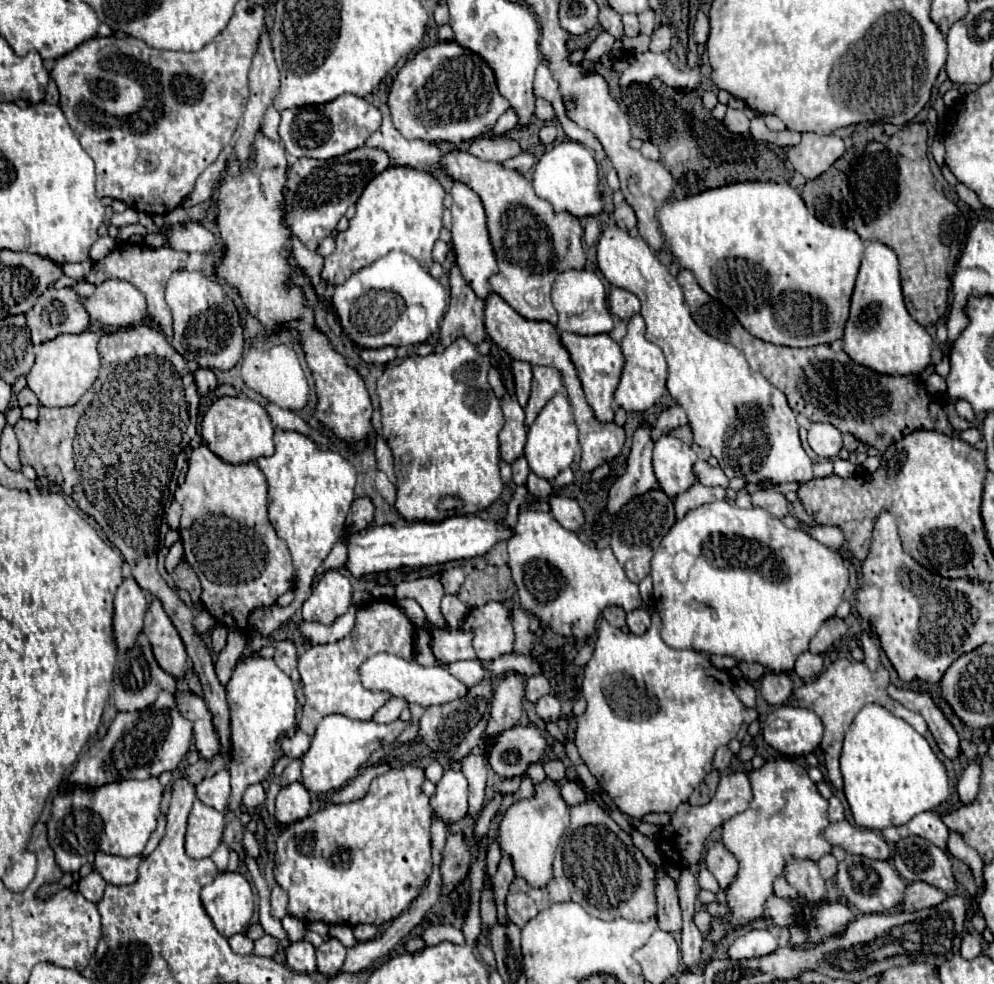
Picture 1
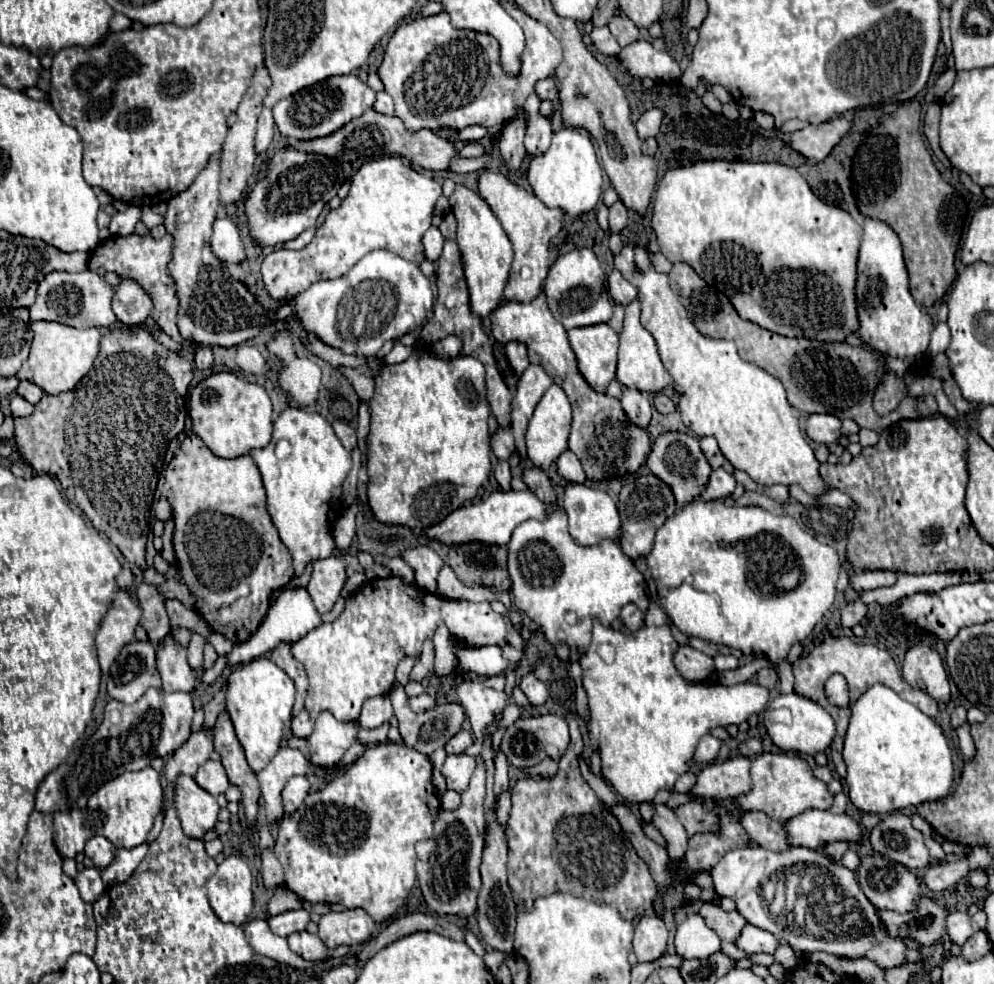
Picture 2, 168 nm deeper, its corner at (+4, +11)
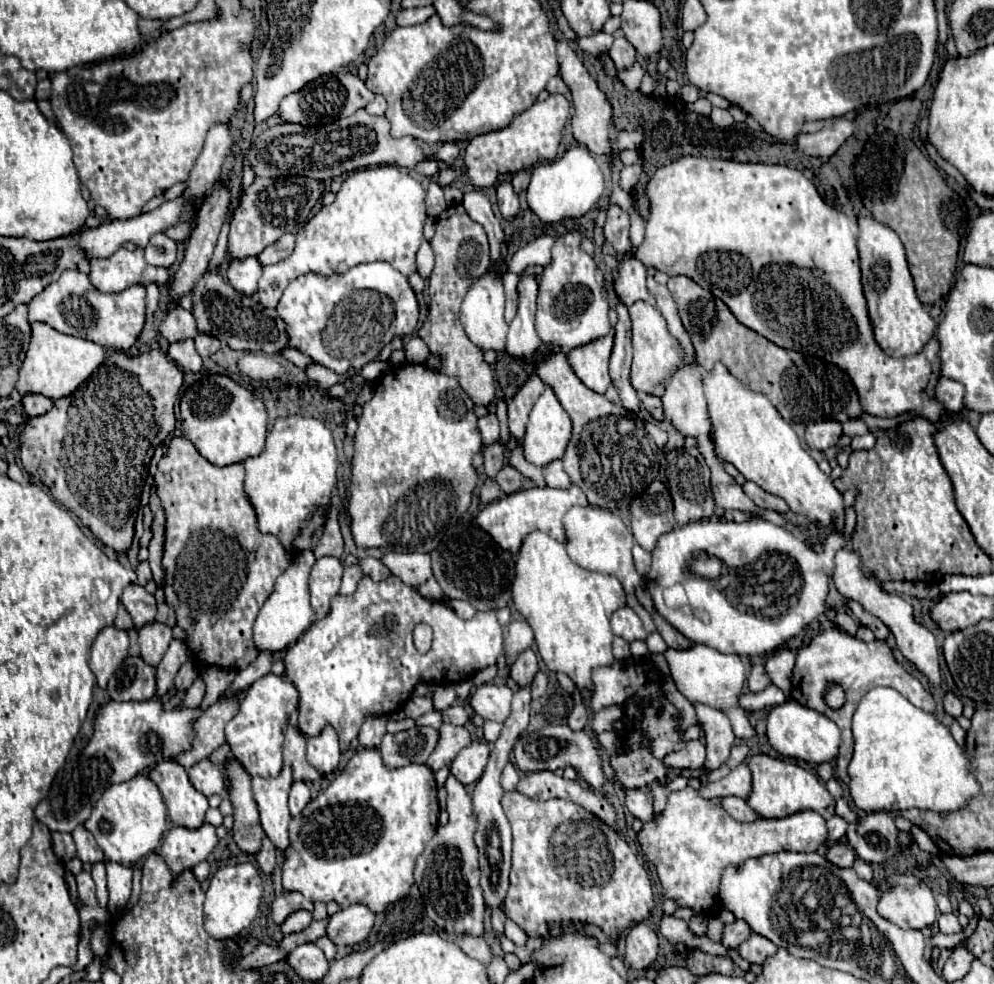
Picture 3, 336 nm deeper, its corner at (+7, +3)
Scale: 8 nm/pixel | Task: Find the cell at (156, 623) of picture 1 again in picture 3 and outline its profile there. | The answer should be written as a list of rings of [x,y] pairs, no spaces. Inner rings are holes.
[[[127,585],[121,595],[121,601],[129,611],[129,615],[133,617],[135,629],[141,629],[155,621],[155,613],[157,613],[155,597],[147,593],[141,585]]]

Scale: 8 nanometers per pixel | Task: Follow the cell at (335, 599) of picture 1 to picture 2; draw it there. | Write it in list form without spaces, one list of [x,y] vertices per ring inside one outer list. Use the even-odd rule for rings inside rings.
[[[336,555],[318,559],[314,563],[308,591],[320,613],[330,613],[334,603],[338,601],[340,591],[344,587],[344,579],[346,579],[344,569],[346,569],[346,565]]]

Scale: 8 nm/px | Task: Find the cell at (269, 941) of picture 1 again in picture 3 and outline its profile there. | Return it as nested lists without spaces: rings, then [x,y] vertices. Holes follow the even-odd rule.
[[[295,911],[293,915],[289,915],[289,917],[283,921],[281,933],[283,933],[283,935],[299,933],[299,931],[303,931],[309,923],[311,923],[311,913],[309,913],[309,911]]]

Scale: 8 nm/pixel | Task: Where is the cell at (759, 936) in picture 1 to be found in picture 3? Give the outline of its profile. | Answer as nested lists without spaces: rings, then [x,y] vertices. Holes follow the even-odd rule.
[[[751,933],[747,941],[743,941],[739,947],[737,947],[739,955],[749,961],[749,963],[757,963],[757,965],[763,965],[767,957],[771,957],[773,953],[777,953],[777,947],[765,939],[763,935],[757,935],[757,933]]]

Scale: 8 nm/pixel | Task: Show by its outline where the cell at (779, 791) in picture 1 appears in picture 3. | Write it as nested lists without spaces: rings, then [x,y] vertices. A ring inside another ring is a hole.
[[[753,755],[747,761],[747,765],[753,773],[753,793],[749,795],[747,805],[759,817],[781,819],[781,817],[789,817],[805,809],[817,811],[823,819],[829,819],[831,815],[835,815],[835,799],[829,795],[825,785],[819,783],[819,779],[813,773],[805,771],[803,767],[781,761],[781,759],[773,759],[767,755]]]

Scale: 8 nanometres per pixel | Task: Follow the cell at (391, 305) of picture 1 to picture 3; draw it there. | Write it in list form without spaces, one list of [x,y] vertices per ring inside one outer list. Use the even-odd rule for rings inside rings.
[[[375,261],[357,265],[337,277],[321,277],[317,273],[297,277],[297,281],[291,281],[289,289],[285,289],[277,305],[277,313],[289,325],[291,347],[307,353],[315,363],[321,363],[335,373],[345,373],[349,367],[363,367],[365,363],[373,361],[373,357],[395,337],[411,335],[417,327],[419,303],[403,273],[385,261]]]

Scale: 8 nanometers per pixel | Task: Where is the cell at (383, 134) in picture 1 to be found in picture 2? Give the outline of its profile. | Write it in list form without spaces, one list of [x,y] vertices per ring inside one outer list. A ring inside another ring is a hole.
[[[380,91],[374,103],[374,111],[384,113],[384,115],[394,115],[394,101],[386,91]]]

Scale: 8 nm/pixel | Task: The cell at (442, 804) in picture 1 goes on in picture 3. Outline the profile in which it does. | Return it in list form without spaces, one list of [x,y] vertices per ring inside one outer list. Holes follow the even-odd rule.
[[[473,741],[451,763],[451,775],[463,785],[471,785],[481,777],[487,759],[489,759],[489,745],[485,741]]]

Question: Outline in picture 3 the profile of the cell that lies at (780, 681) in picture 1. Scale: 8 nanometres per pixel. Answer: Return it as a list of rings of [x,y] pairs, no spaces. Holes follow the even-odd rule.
[[[755,665],[753,671],[751,671],[751,675],[749,675],[749,679],[747,679],[747,683],[749,683],[749,689],[751,689],[753,693],[759,693],[759,691],[763,691],[765,687],[771,685],[771,679],[767,677],[763,665]]]

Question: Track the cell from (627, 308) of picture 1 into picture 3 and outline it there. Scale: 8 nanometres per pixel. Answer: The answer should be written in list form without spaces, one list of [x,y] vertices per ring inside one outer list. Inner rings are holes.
[[[635,257],[621,261],[617,265],[617,271],[613,273],[613,289],[623,305],[631,307],[639,299],[649,303],[653,301],[645,287],[645,273],[647,273],[645,265]]]

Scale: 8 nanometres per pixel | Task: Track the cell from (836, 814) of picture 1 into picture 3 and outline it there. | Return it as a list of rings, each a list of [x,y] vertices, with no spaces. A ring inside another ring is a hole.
[[[833,815],[829,821],[827,821],[827,829],[829,829],[829,843],[835,843],[839,841],[845,831],[847,831],[847,821],[839,815]]]

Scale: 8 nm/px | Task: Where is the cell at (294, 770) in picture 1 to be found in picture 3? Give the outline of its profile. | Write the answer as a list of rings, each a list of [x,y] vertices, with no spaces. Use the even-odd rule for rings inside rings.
[[[283,765],[277,777],[253,777],[251,781],[255,791],[255,801],[259,805],[263,831],[271,839],[271,843],[281,851],[285,851],[285,847],[289,845],[287,825],[291,815],[287,809],[287,795],[291,783],[293,775],[289,765]]]

